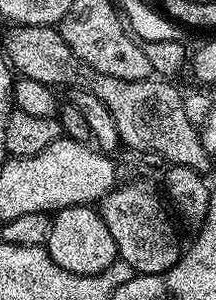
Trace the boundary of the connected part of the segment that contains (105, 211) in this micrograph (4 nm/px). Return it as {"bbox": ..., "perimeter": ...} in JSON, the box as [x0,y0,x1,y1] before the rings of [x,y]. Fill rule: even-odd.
{"bbox":[98,179,182,275],"perimeter":[[[136,179],[133,183],[121,182],[100,200],[98,210],[102,221],[106,221],[106,229],[110,229],[110,237],[114,237],[118,258],[134,268],[136,274],[160,275],[164,271],[169,271],[179,261],[182,243],[180,247],[176,227],[172,224],[173,216],[157,184],[155,187],[144,179]]]}

